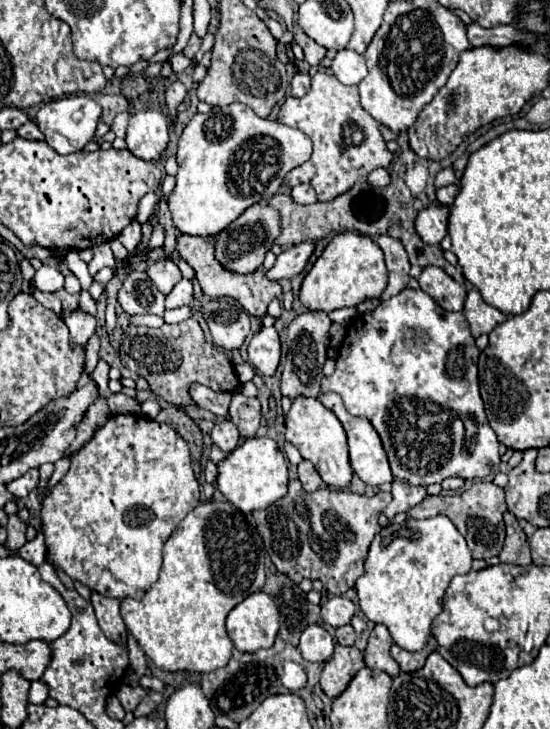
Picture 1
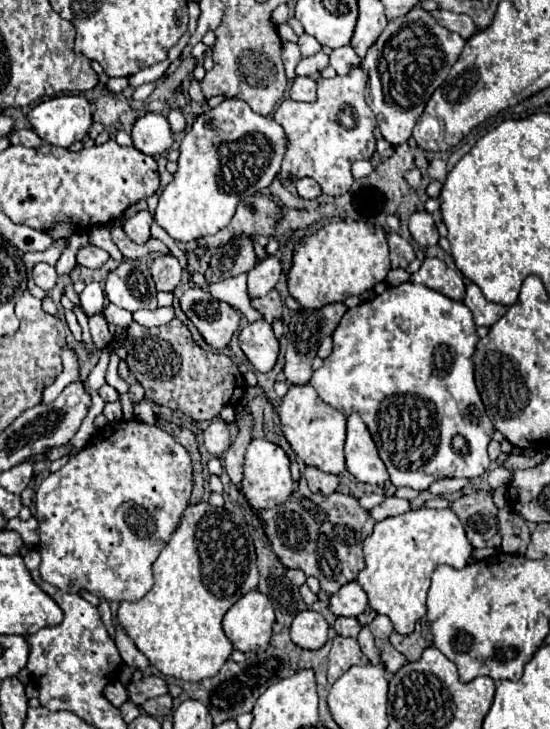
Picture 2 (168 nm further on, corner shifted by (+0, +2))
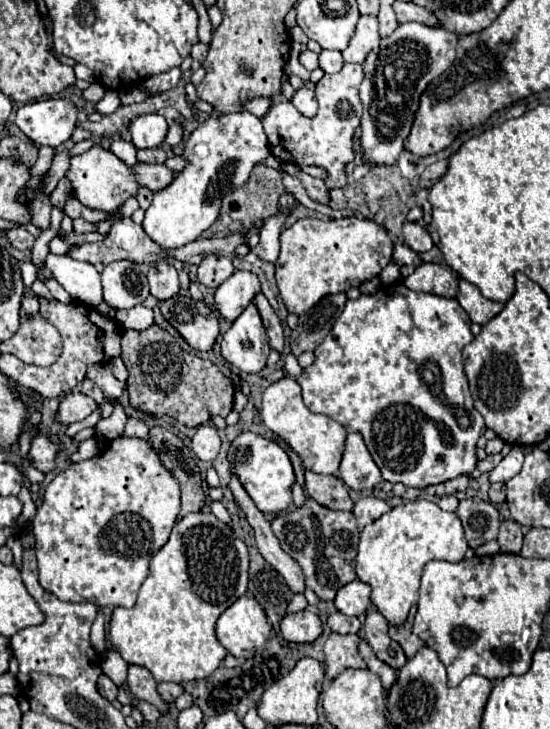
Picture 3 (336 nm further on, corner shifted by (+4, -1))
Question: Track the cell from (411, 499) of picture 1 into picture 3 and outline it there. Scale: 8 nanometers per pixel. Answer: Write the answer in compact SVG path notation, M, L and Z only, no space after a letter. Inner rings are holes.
M368 496L368 498L362 498L354 504L354 516L358 520L358 530L364 530L364 526L372 524L376 518L380 518L384 512L388 512L390 506L380 500L380 498L374 498L374 496Z

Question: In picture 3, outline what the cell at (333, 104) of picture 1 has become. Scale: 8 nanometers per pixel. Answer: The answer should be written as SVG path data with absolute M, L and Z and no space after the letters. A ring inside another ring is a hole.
M344 64L344 68L336 74L324 74L324 78L316 84L318 98L318 114L314 118L302 116L290 100L276 102L270 106L268 114L262 118L270 152L280 162L296 164L296 166L318 166L328 172L324 178L326 186L344 188L346 186L346 164L354 162L354 132L360 126L362 102L358 96L360 82L364 78L360 64Z

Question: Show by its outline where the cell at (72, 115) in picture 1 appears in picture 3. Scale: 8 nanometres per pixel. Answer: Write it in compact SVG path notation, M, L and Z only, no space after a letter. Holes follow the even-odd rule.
M44 100L24 104L16 112L16 126L36 146L60 146L72 138L78 108L72 100Z

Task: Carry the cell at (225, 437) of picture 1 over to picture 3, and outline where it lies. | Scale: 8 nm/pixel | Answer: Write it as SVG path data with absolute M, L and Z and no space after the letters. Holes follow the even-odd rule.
M204 424L196 428L196 434L192 438L192 450L200 460L208 460L212 462L218 452L220 452L220 436L218 436L218 428L212 424Z

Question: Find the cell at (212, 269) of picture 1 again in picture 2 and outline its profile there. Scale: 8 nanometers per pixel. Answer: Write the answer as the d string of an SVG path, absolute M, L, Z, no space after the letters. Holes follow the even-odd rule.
M272 289L266 297L260 297L260 299L252 299L252 307L256 311L260 311L260 315L268 321L268 323L274 323L278 319L282 319L282 311L284 311L284 303L278 295L276 289Z

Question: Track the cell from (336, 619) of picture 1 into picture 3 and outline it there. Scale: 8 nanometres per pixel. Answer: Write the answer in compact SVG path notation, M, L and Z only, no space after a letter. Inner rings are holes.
M354 580L338 590L334 604L336 610L346 616L362 616L366 614L370 604L370 586L360 580Z

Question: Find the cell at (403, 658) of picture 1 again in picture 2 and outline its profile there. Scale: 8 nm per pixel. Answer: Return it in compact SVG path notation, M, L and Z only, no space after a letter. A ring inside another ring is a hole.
M418 621L414 631L412 631L410 635L400 635L400 633L394 631L394 633L390 635L390 643L392 643L402 655L406 655L408 661L416 661L416 659L420 659L422 651L430 645L430 641L426 641L426 639L422 637L421 631L421 624Z

